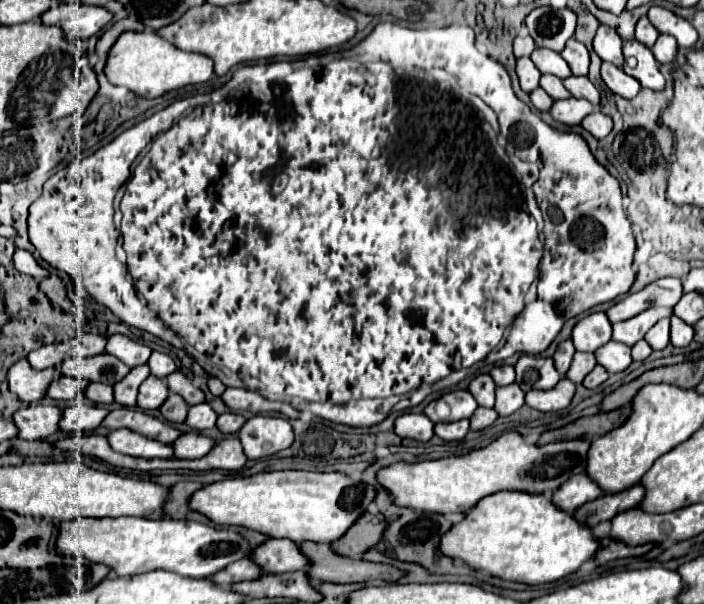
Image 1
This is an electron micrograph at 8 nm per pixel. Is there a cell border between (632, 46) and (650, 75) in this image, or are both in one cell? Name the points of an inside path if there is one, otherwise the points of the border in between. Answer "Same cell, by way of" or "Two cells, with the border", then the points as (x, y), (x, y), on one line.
Same cell, by way of (646, 58)

